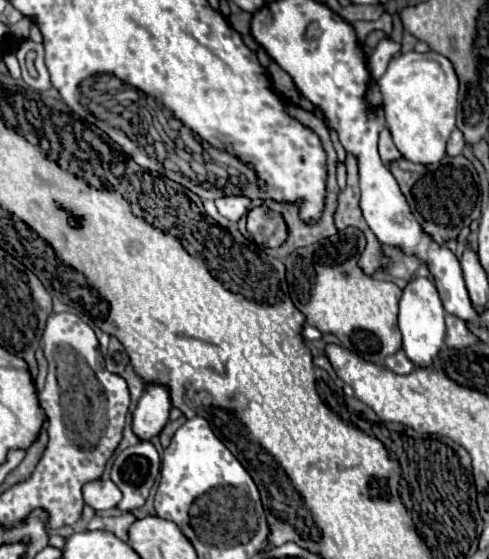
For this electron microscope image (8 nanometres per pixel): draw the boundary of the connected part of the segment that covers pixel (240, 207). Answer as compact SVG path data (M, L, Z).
M224 196L216 200L218 212L230 222L238 222L248 212L248 206L250 206L250 200L244 196Z

